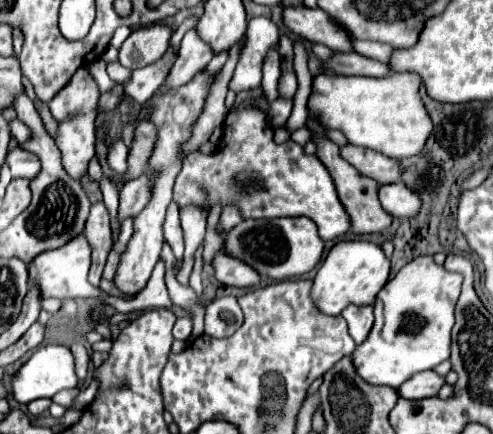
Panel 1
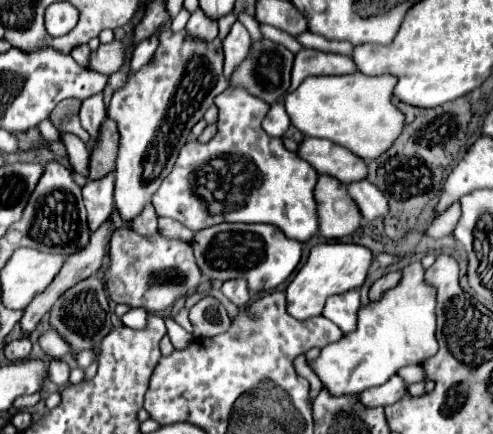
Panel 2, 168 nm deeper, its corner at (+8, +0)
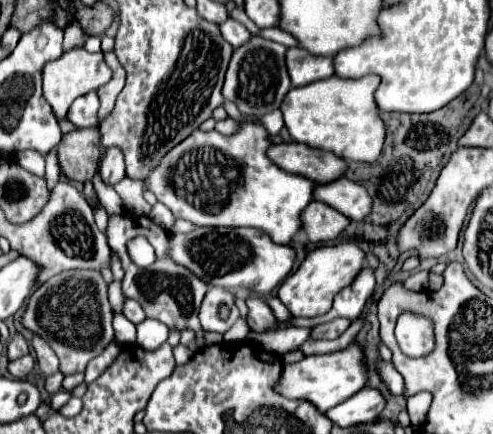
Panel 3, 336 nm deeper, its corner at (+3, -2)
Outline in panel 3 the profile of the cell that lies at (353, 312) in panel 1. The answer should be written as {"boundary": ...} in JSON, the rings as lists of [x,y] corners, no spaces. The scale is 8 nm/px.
{"boundary":[[[363,268],[359,276],[355,278],[355,282],[337,294],[337,298],[333,300],[333,308],[325,316],[319,316],[313,322],[321,324],[327,320],[335,320],[335,318],[349,318],[351,322],[357,320],[367,300],[371,298],[373,290],[375,290],[375,276],[369,268]]]}

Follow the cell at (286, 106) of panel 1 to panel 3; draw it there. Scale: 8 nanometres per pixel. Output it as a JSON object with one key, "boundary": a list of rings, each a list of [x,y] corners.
{"boundary":[[[289,48],[287,50],[287,68],[289,68],[291,84],[295,88],[323,80],[323,78],[331,78],[335,74],[333,58],[315,56],[303,48]]]}

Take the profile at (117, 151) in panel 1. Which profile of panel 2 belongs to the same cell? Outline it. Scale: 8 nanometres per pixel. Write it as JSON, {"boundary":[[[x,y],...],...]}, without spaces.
{"boundary":[[[94,94],[86,100],[82,100],[82,108],[80,108],[80,122],[82,122],[82,128],[92,136],[96,138],[98,134],[98,128],[100,124],[104,122],[106,118],[106,106],[102,102],[102,94]]]}

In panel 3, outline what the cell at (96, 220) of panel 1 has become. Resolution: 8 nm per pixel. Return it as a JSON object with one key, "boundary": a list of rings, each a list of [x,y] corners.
{"boundary":[[[107,148],[105,156],[101,158],[101,168],[99,168],[101,180],[109,186],[115,186],[125,178],[125,164],[123,164],[123,154],[117,148]]]}

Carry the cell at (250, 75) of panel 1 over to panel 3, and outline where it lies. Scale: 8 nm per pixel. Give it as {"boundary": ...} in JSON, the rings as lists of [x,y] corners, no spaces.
{"boundary":[[[229,18],[227,22],[223,22],[219,28],[221,28],[223,38],[225,38],[233,48],[243,46],[245,42],[251,40],[251,32],[249,32],[241,22],[237,22],[237,20],[233,20],[233,18]]]}

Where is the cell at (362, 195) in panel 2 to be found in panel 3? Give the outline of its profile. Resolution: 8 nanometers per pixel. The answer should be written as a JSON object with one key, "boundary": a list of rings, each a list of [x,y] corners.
{"boundary":[[[339,178],[335,182],[317,186],[313,196],[333,206],[351,220],[365,220],[369,216],[369,210],[373,210],[373,198],[369,198],[365,186],[349,178]]]}

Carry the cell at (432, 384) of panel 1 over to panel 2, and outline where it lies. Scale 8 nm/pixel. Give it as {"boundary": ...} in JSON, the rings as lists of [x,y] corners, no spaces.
{"boundary":[[[392,376],[392,380],[384,382],[382,386],[368,388],[362,394],[358,394],[358,400],[366,408],[376,408],[376,406],[390,406],[402,396],[406,396],[406,382],[400,376]]]}

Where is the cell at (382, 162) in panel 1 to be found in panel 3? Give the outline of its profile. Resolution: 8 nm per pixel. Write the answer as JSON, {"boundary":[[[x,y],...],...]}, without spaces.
{"boundary":[[[297,142],[273,144],[269,148],[269,158],[285,172],[301,174],[315,184],[335,182],[339,176],[343,178],[347,170],[347,160],[337,158],[337,154],[329,154]]]}

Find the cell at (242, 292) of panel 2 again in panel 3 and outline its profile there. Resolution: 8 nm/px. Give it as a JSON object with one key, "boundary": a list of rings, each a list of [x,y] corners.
{"boundary":[[[247,298],[245,300],[249,314],[247,314],[247,324],[251,330],[255,332],[265,332],[267,326],[271,326],[275,322],[275,316],[271,312],[271,308],[261,300],[261,298]]]}

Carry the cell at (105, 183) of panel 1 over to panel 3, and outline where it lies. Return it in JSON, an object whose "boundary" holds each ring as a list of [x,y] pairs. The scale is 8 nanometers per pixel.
{"boundary":[[[85,48],[69,50],[59,60],[53,60],[45,64],[43,68],[43,96],[53,106],[57,118],[67,118],[67,110],[71,102],[91,90],[97,90],[99,86],[107,84],[111,78],[111,68],[103,60],[103,52],[91,54]]]}

